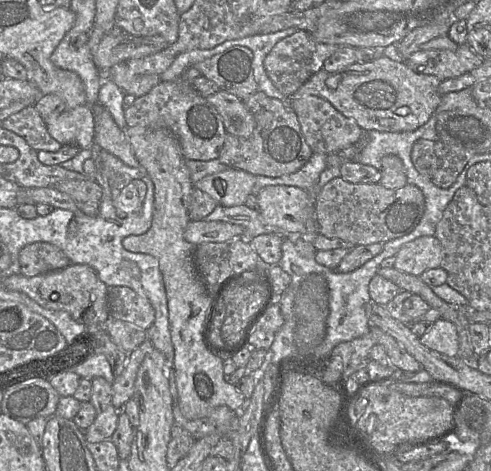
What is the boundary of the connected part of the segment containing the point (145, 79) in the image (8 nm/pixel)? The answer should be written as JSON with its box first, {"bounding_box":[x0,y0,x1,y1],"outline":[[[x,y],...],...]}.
{"bounding_box":[108,63,161,97],"outline":[[[126,63],[115,64],[108,72],[109,79],[114,81],[126,94],[135,97],[147,94],[161,81],[160,75],[135,73]]]}

